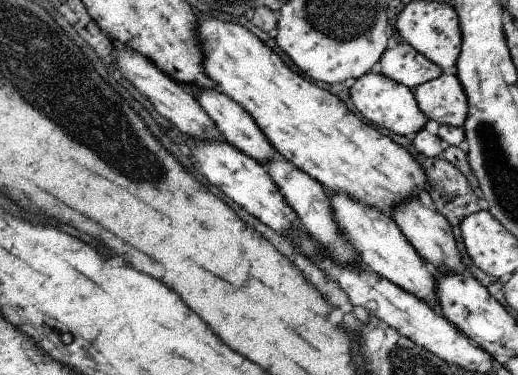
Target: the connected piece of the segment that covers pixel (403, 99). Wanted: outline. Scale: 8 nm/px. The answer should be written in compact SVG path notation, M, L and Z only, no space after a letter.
M368 72L366 75L359 77L350 88L350 97L354 107L372 125L388 129L388 131L394 131L398 135L415 135L418 131L424 129L424 126L429 121L428 117L418 107L413 90L382 74Z

